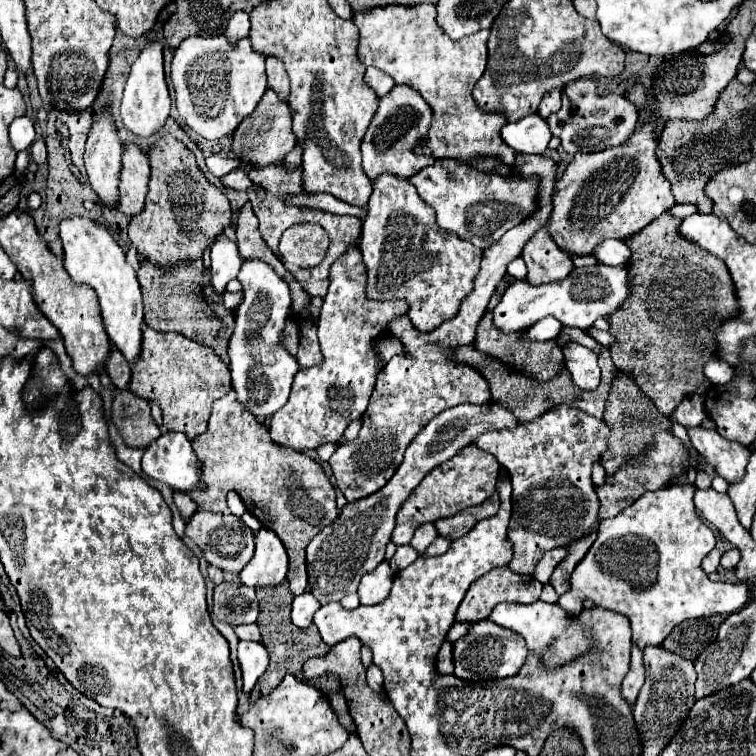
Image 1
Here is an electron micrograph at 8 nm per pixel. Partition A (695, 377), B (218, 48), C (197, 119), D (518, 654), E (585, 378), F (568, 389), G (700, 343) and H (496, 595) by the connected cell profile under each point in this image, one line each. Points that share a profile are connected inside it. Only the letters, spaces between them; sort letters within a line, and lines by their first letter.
A G
B C
D
E
F
H

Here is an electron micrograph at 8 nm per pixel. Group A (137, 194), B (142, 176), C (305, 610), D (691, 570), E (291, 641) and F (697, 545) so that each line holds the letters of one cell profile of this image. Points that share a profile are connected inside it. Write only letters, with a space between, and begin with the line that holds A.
A B
C
D F
E

